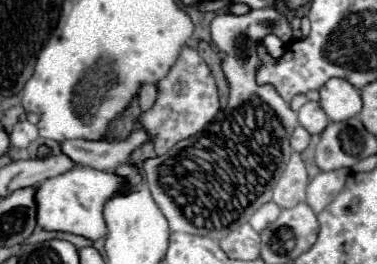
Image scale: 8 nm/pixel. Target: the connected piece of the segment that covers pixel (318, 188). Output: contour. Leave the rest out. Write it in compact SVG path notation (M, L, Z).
M349 168L341 170L331 170L331 172L321 172L317 174L309 186L307 186L307 202L313 208L313 212L321 212L329 202L341 192L345 186L345 178L349 174Z

